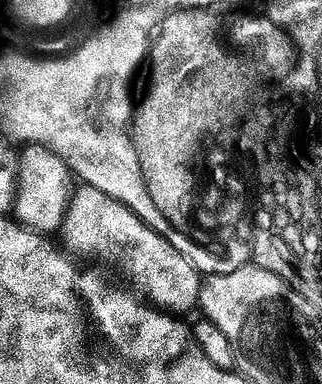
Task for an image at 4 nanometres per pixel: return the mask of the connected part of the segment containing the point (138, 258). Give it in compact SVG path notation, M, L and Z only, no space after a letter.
M83 185L81 189L73 195L71 210L60 233L65 242L73 247L71 253L113 264L132 280L131 285L137 291L167 311L182 314L178 312L195 309L199 305L203 279L191 261L112 196L88 185Z

